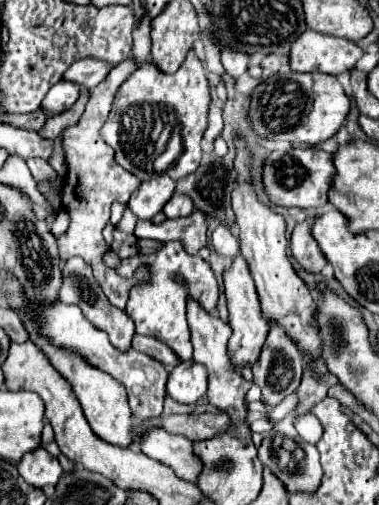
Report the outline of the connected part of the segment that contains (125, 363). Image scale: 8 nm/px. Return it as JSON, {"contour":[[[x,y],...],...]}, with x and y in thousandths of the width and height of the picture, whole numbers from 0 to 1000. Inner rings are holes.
{"contour":[[[153,596],[106,616],[90,612],[90,624],[95,624],[95,632],[106,632],[111,659],[127,663],[132,671],[142,671],[148,683],[211,695],[248,727],[290,739],[301,750],[327,758],[332,778],[338,778],[338,798],[343,798],[354,826],[364,826],[369,834],[385,834],[385,830],[417,826],[427,818],[427,802],[433,802],[433,786],[438,786],[438,754],[443,754],[443,735],[427,719],[417,719],[401,707],[385,707],[380,699],[364,699],[354,691],[343,691],[338,699],[301,691],[296,679],[285,675],[285,663],[259,655],[248,644],[237,644],[222,632],[216,612],[206,612],[206,604],[174,604],[174,600]]]}

